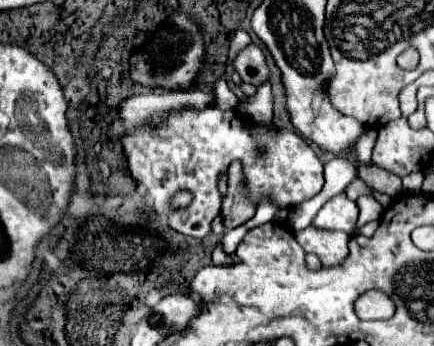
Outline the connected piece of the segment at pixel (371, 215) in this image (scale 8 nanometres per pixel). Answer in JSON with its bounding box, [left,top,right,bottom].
[353,196,384,235]

